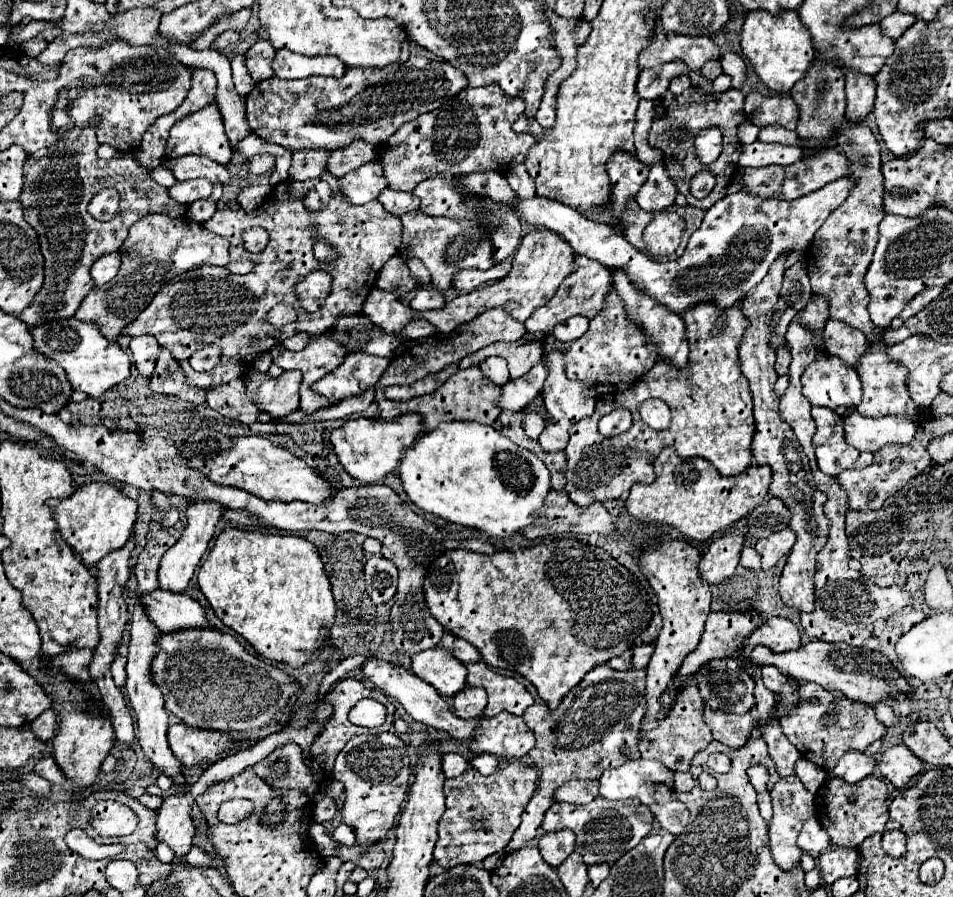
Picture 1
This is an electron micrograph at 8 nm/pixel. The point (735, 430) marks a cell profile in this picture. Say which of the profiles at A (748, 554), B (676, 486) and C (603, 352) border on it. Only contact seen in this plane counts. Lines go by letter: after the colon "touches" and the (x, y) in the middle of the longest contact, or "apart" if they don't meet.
A: apart
B: touches (702, 458)
C: touches (647, 370)

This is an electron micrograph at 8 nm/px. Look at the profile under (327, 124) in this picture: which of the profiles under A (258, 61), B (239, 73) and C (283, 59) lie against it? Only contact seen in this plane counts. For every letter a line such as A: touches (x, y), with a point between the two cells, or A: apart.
A: touches (264, 79)
B: touches (251, 90)
C: touches (310, 76)

